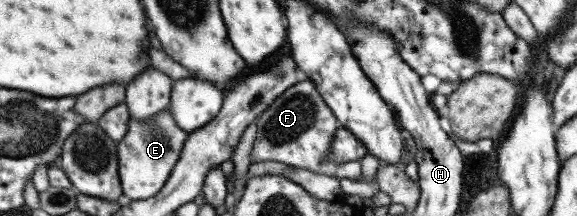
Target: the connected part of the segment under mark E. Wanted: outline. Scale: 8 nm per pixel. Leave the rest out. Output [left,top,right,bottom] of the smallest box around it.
[116,110,187,200]

